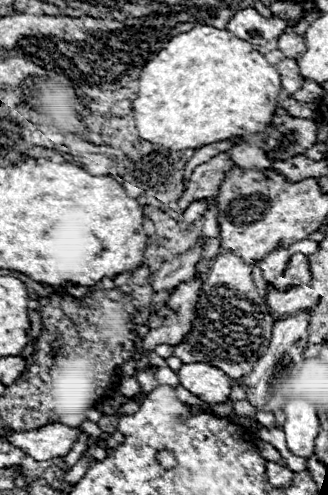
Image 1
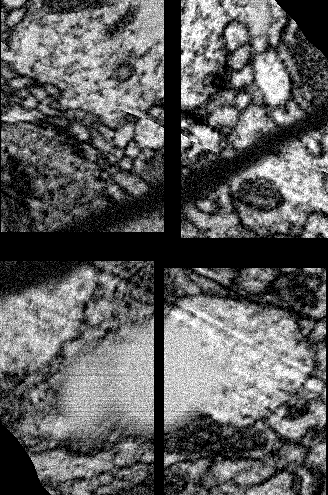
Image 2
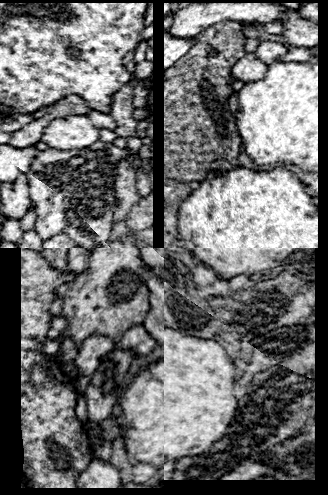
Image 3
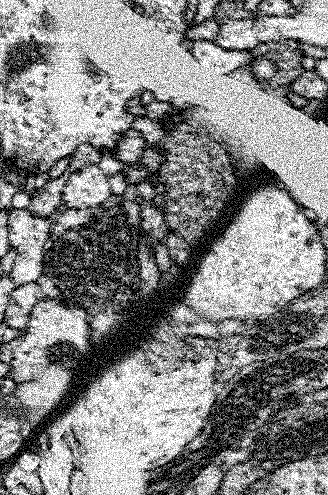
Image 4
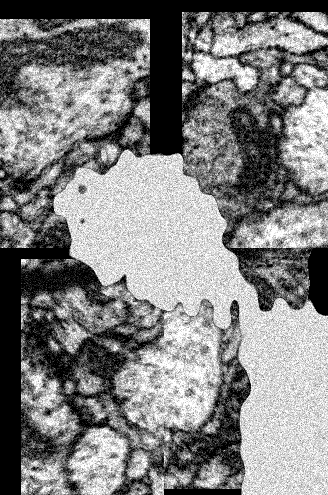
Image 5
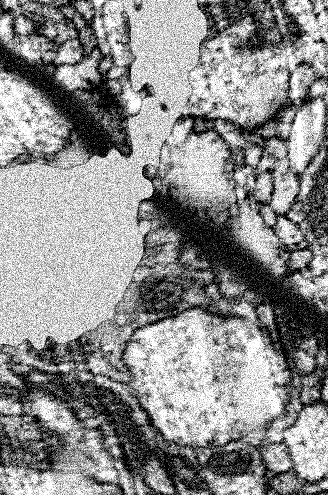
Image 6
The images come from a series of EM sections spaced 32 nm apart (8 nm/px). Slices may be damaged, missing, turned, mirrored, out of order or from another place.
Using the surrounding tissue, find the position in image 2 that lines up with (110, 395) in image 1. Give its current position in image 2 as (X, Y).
(60, 130)

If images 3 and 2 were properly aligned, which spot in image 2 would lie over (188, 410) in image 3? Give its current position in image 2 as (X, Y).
(226, 379)

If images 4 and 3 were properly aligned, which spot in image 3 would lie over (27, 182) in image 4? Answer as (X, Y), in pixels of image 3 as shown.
(6, 122)

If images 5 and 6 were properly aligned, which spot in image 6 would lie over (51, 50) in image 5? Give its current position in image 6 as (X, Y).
(224, 15)

